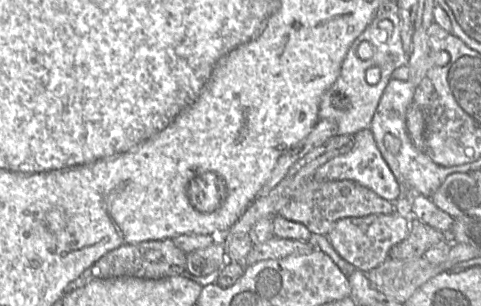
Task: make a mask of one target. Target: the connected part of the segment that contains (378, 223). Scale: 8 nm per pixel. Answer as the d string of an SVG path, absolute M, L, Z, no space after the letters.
M398 211L392 214L346 217L338 220L326 236L342 258L367 273L385 262L391 248L408 236L411 219L410 214Z

